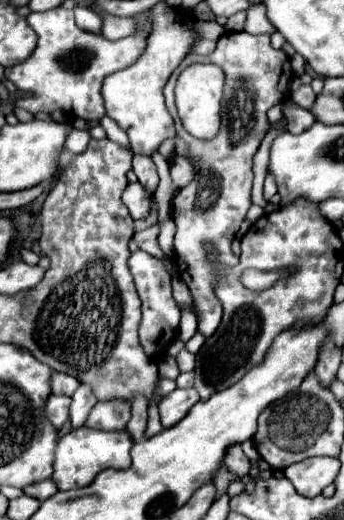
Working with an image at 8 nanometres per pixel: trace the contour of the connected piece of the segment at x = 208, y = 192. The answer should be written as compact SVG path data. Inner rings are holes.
M241 31L241 33L221 35L217 41L217 49L207 57L187 55L165 85L167 109L175 119L177 135L189 143L191 153L193 153L193 157L189 157L189 159L195 163L195 169L197 169L195 181L191 181L185 189L181 189L173 201L173 207L175 207L173 219L177 223L175 263L177 263L181 281L185 281L185 285L191 289L191 293L195 297L197 311L199 311L199 331L205 337L211 337L211 333L215 333L215 329L219 327L223 309L213 291L213 283L217 279L211 273L211 265L207 265L209 261L203 251L203 241L215 243L215 247L219 249L219 259L227 267L233 267L239 263L239 257L235 257L231 251L231 241L235 239L235 233L239 231L241 221L245 219L245 215L251 207L253 155L257 153L265 133L271 127L267 121L267 111L273 105L281 103L281 99L287 97L291 73L293 71L291 71L289 57L283 51L275 51L271 47L269 35L249 35L249 33ZM193 63L215 63L227 75L225 95L223 95L223 111L221 111L223 121L221 121L221 131L215 139L191 137L183 129L183 125L177 117L175 101L171 99L179 73Z

